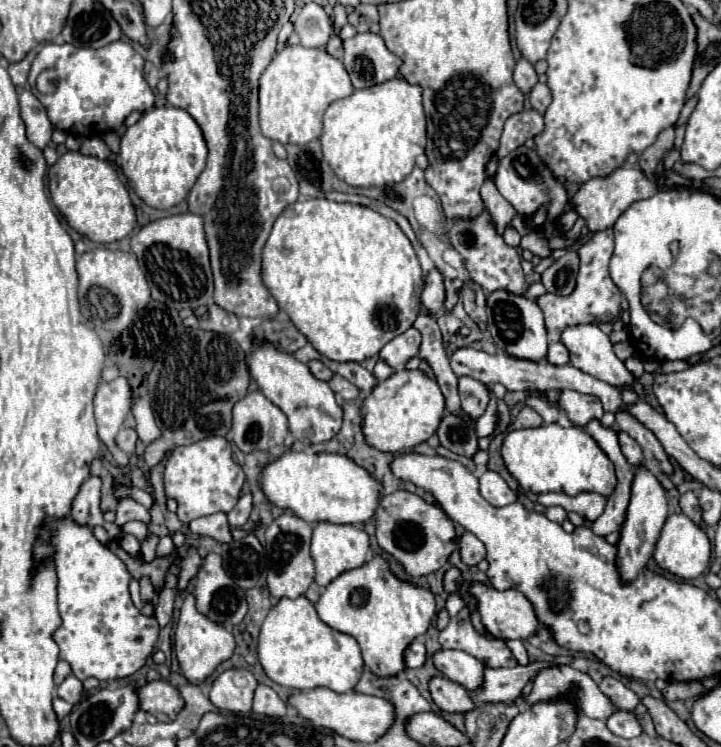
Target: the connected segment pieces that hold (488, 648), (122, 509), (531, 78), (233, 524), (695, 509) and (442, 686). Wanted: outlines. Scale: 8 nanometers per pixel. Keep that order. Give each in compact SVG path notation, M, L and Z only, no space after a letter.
M462 608L454 618L450 618L450 624L440 632L440 644L442 644L442 648L464 650L490 668L518 664L502 638L492 638L492 640L484 638L472 626L468 608Z
M118 498L116 524L124 526L130 520L140 520L144 524L150 524L150 512L142 504L138 504L134 498Z
M520 58L518 64L516 64L516 68L514 68L514 82L516 82L516 86L524 94L528 94L532 90L532 86L538 82L536 70L534 70L534 66L526 58Z
M244 494L244 496L238 500L236 508L226 514L230 528L242 528L242 526L246 524L248 516L250 516L250 510L252 510L252 494Z
M686 492L680 496L680 508L692 522L696 522L698 526L702 524L702 512L698 506L698 496L694 492Z
M444 676L430 678L428 688L430 688L434 704L440 706L440 710L444 710L444 712L468 712L474 708L470 692L464 690L464 686L452 682Z

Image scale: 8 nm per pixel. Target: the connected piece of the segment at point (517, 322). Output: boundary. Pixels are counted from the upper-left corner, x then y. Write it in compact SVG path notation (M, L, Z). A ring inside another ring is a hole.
M496 290L496 292L490 292L486 304L488 304L488 330L506 354L512 354L524 360L534 360L534 362L540 362L546 358L546 352L548 352L546 326L544 326L542 310L536 304L536 300L518 296L506 290Z

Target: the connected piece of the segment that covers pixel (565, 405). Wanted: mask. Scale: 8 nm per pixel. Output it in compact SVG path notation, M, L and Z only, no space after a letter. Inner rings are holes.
M564 390L560 394L558 404L568 414L568 418L574 426L584 426L592 418L602 418L602 414L604 414L602 404L596 396L580 394L580 392L574 392L574 390Z

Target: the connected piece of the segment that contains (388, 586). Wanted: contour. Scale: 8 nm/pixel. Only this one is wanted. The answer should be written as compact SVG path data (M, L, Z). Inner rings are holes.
M376 554L372 560L364 562L360 568L354 570L346 570L344 574L340 574L338 578L334 578L322 592L318 604L316 604L316 612L320 616L320 620L324 624L328 624L334 630L346 632L350 636L356 638L356 642L362 648L362 658L364 664L376 674L376 676L394 676L400 670L404 670L404 660L402 654L406 650L406 646L420 634L424 634L430 626L430 620L436 616L436 600L434 594L430 592L430 588L418 588L412 582L404 582L398 580L392 570L390 564Z

